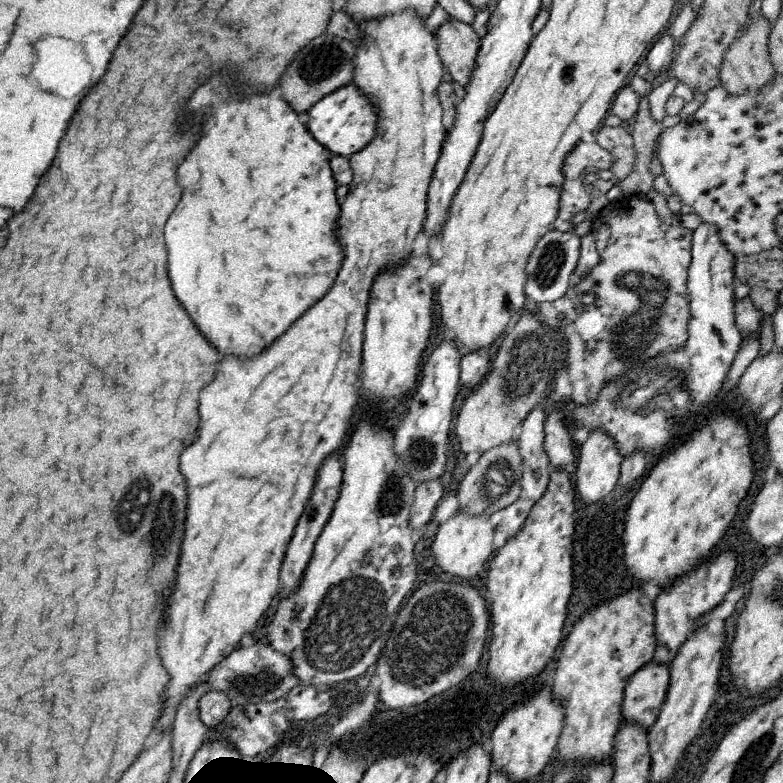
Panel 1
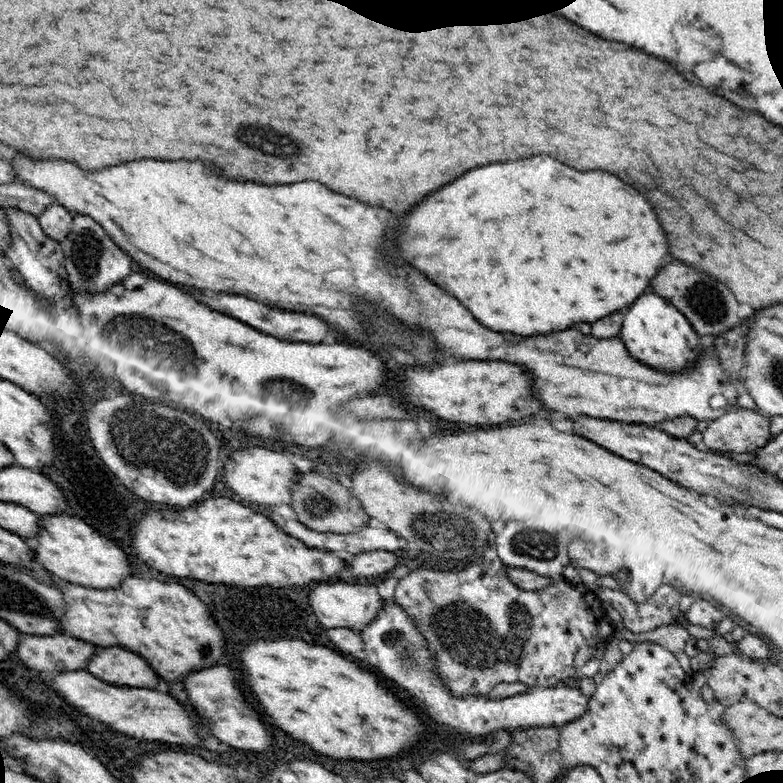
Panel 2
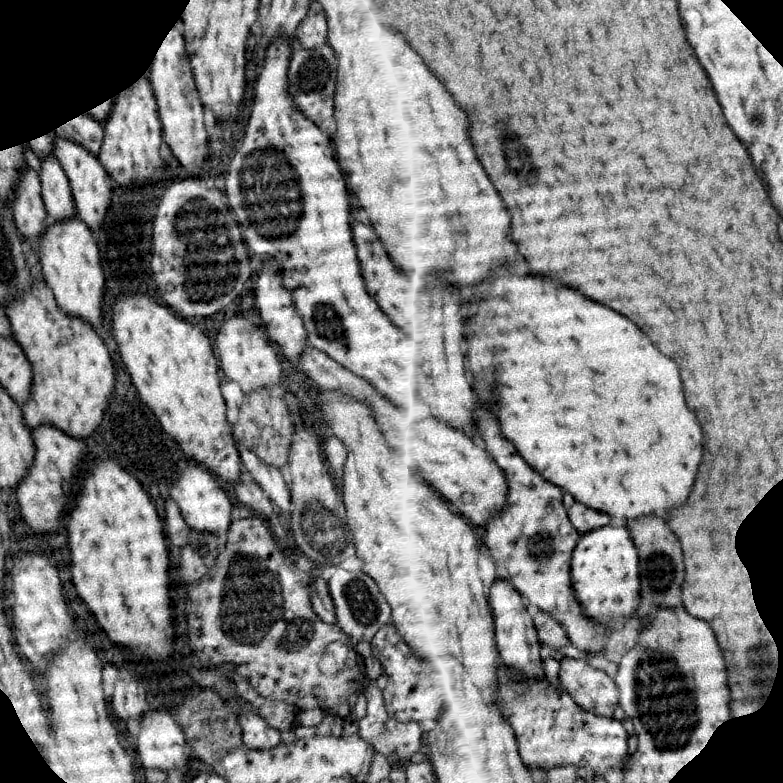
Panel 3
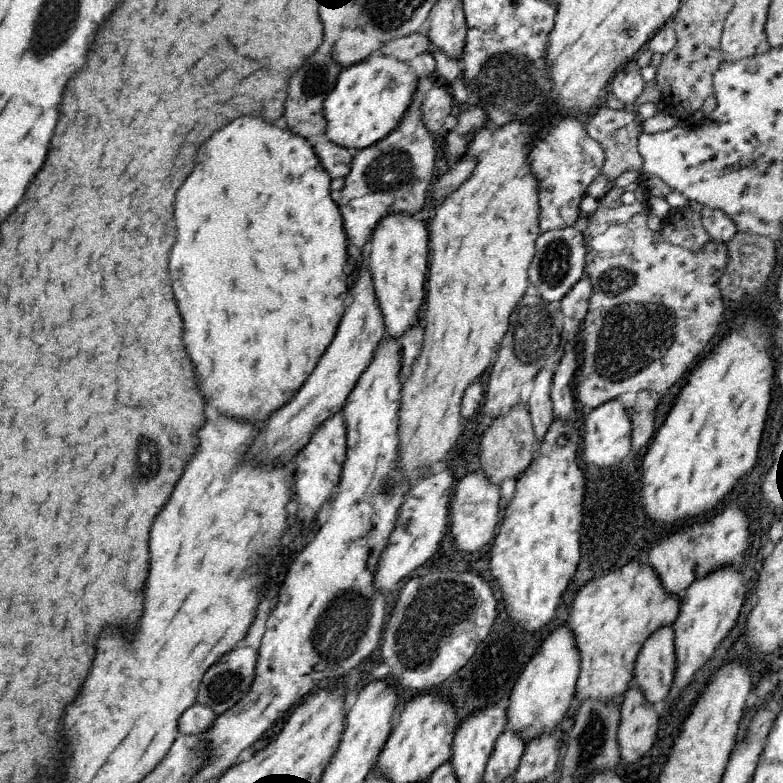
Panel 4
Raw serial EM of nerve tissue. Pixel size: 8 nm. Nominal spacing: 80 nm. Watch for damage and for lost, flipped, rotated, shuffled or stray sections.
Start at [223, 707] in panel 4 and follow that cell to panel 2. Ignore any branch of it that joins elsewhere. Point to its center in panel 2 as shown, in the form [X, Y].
[93, 261]

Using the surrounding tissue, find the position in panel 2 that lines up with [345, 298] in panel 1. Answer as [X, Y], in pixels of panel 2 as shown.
[476, 338]

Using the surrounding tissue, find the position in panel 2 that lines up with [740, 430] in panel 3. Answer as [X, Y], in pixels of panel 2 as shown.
[642, 148]

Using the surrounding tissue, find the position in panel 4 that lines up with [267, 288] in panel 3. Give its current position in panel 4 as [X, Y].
[410, 557]

